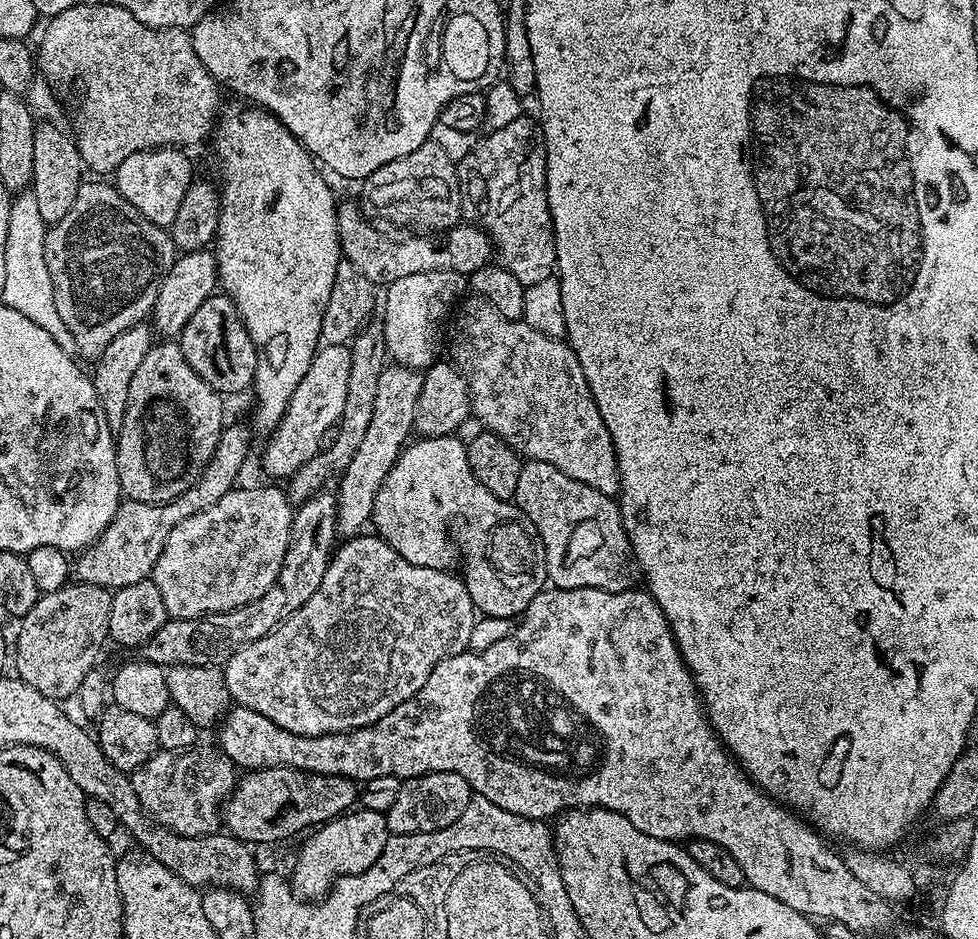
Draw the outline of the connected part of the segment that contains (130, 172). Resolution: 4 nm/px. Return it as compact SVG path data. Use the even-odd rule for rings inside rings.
M169 146L130 154L130 158L126 158L114 173L114 186L122 198L126 198L142 218L150 218L150 222L159 228L171 229L174 217L178 215L178 206L182 206L182 198L186 198L186 190L194 182L192 164L184 152L187 151Z

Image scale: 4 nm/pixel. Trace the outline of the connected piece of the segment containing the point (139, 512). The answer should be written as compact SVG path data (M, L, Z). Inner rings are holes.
M229 423L225 427L210 462L204 465L199 478L189 488L182 490L182 494L178 494L178 498L174 498L169 504L147 504L125 499L104 533L100 535L100 539L95 540L90 547L83 549L75 557L75 579L81 584L93 584L109 590L134 586L134 582L149 579L154 570L154 562L158 562L158 554L162 554L162 546L166 546L166 538L170 538L170 530L174 530L178 522L186 522L190 514L198 514L214 506L214 502L218 502L222 494L237 487L239 480L236 479L244 468L248 443L253 436L249 425L245 424Z

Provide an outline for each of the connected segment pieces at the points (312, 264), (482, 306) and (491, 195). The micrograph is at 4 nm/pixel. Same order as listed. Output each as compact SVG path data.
M244 106L241 112L232 112L221 115L211 137L212 152L216 155L216 160L220 163L220 180L218 179L218 191L220 194L220 221L216 231L214 241L214 255L216 257L216 274L219 287L223 295L229 296L236 303L238 314L243 318L246 330L256 347L256 369L252 379L251 391L256 392L256 413L253 414L251 423L256 423L257 433L267 433L280 425L280 420L284 417L286 406L298 390L298 382L306 378L306 370L310 370L310 362L316 356L316 350L321 343L320 331L322 330L322 314L326 310L326 302L330 302L330 290L334 286L336 271L342 259L340 250L340 235L338 234L338 218L336 217L337 197L332 197L332 188L324 181L325 173L318 167L317 161L300 144L300 139L290 130L286 130L277 116L270 112L265 112L259 106Z
M475 294L469 295L455 309L450 324L450 344L451 340L450 360L462 378L468 380L468 392L472 396L471 415L479 419L487 431L498 434L498 438L502 438L502 442L509 444L525 461L550 462L550 466L562 470L562 474L586 482L586 486L594 486L594 490L602 494L619 497L620 471L614 442L610 430L606 430L606 422L602 422L602 414L598 414L586 374L582 374L582 366L571 346L564 340L555 340L534 330L523 320L502 318L486 298Z
M521 114L514 122L501 128L493 128L484 141L477 143L456 165L456 177L460 183L460 206L465 221L483 230L492 240L495 259L522 286L538 286L538 282L553 279L556 271L556 239L552 229L550 202L546 194L546 146L541 125Z

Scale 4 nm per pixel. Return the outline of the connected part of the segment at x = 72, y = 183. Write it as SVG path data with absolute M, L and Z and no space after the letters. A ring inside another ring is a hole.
M56 122L37 123L34 134L34 178L30 191L38 202L38 214L42 214L45 225L51 226L66 218L85 180L86 169L75 139L69 133L67 136Z

